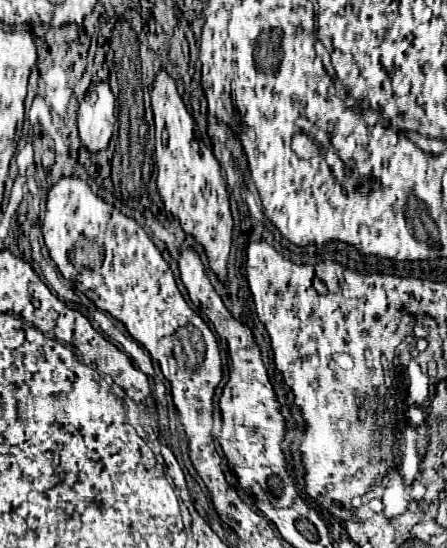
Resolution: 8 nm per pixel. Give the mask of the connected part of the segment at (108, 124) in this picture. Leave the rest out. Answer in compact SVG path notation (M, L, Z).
M107 82L93 84L77 114L79 136L89 152L107 148L115 130L115 98Z

